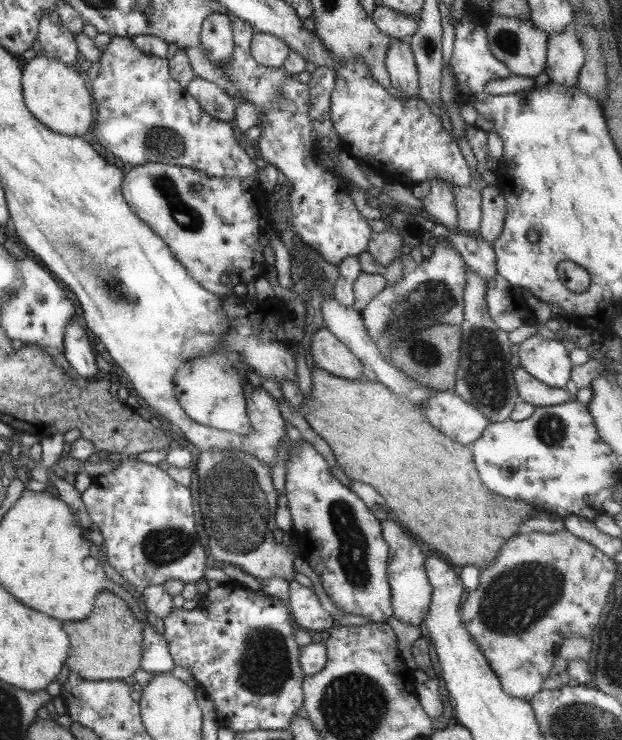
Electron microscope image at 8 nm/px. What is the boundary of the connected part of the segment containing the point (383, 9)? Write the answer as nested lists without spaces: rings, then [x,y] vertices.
[[[386,5],[376,7],[372,12],[374,24],[392,39],[407,40],[418,31],[420,18],[416,14],[400,14]]]

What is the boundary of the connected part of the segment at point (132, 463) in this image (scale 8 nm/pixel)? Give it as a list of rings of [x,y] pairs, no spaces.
[[[124,457],[112,472],[93,477],[92,484],[81,494],[81,498],[93,525],[100,528],[104,536],[108,562],[129,584],[143,590],[148,586],[163,586],[170,580],[189,584],[204,578],[207,570],[206,552],[196,531],[190,489],[178,484],[158,465]]]

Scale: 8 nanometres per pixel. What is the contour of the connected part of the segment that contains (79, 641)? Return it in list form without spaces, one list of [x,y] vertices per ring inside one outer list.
[[[100,592],[92,614],[82,622],[64,622],[64,630],[70,636],[70,654],[66,658],[68,668],[83,679],[110,679],[130,681],[141,668],[143,650],[143,624],[134,617],[124,600],[110,592]]]

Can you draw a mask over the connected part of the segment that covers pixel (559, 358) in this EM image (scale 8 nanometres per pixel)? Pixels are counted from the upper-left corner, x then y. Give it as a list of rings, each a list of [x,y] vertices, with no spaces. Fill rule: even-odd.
[[[539,333],[520,342],[520,367],[536,380],[554,388],[565,388],[571,378],[572,363],[568,350],[560,342],[542,337]]]

